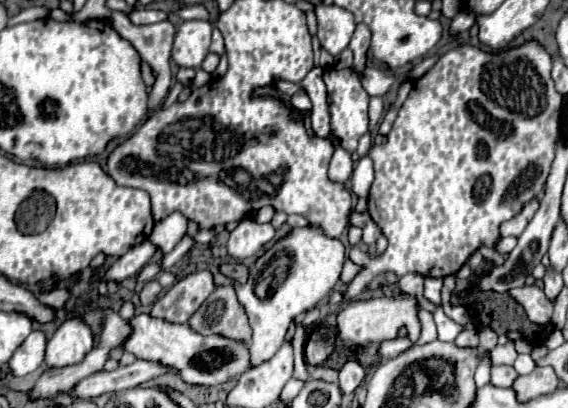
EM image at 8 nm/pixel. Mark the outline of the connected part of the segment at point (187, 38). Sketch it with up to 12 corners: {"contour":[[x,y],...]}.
{"contour":[[187,20],[173,42],[179,66],[201,66],[209,54],[211,22]]}

